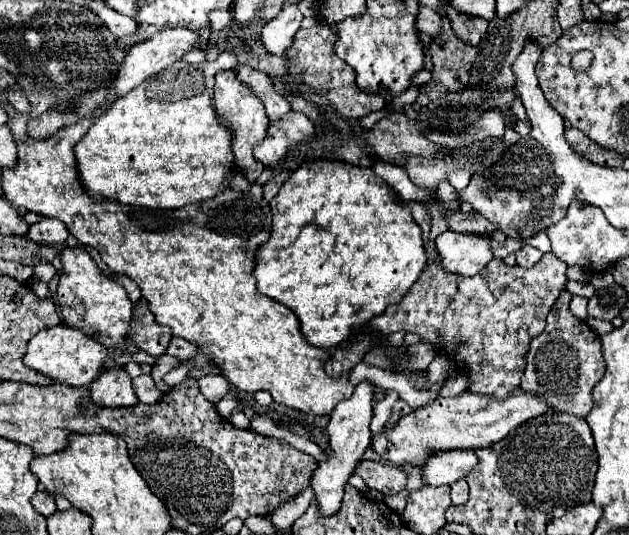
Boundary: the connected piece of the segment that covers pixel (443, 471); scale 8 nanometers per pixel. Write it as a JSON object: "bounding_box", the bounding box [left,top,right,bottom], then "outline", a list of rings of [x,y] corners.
{"bounding_box":[424,450,478,486],"outline":[[[452,450],[444,454],[432,456],[424,466],[424,478],[432,486],[454,484],[456,480],[464,480],[470,470],[478,466],[478,458],[472,450]]]}

